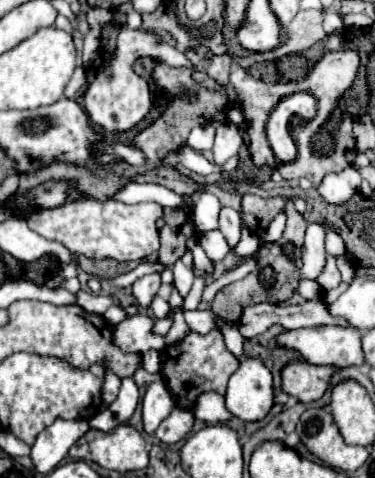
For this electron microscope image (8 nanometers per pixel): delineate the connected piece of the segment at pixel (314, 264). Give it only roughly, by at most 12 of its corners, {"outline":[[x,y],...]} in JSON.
{"outline":[[308,225],[302,277],[318,279],[326,265],[326,231]]}

